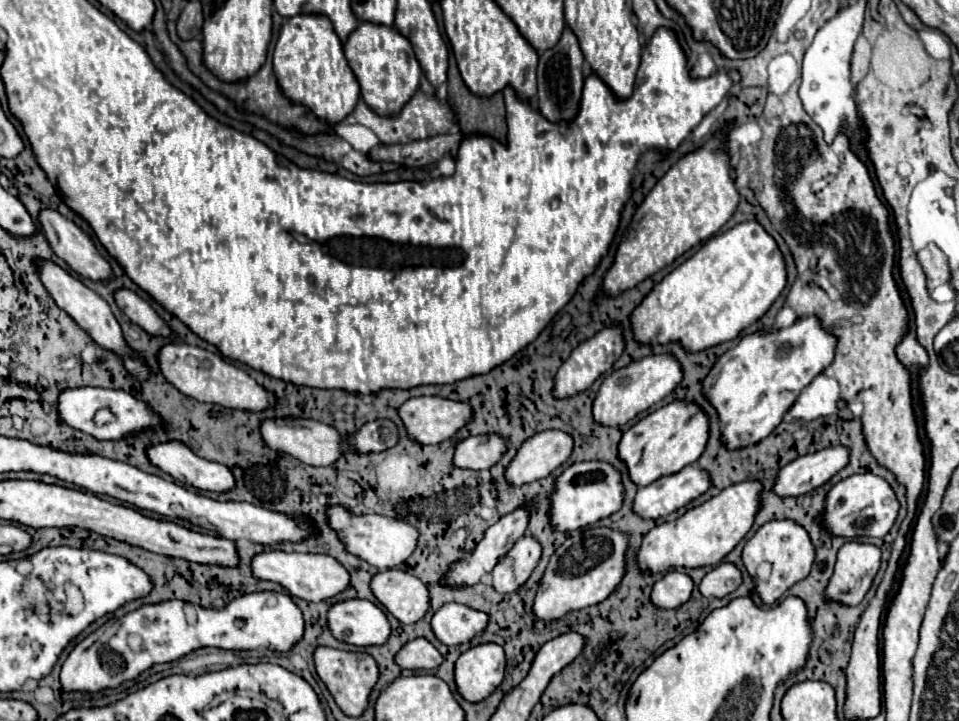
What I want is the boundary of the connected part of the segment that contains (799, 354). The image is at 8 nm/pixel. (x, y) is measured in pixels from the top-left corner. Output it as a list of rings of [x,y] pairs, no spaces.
[[[815,315],[803,317],[795,321],[787,329],[765,329],[745,335],[733,349],[723,353],[711,373],[703,381],[703,389],[711,405],[717,409],[723,427],[723,441],[729,449],[747,447],[765,439],[785,417],[785,413],[793,407],[799,393],[831,365],[835,359],[835,345],[837,337],[823,325],[823,321]]]

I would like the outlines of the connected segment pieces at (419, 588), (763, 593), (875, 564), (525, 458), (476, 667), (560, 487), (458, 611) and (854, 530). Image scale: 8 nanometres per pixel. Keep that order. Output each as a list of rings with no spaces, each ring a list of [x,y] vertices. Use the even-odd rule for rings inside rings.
[[[399,569],[377,573],[371,581],[371,589],[381,605],[401,623],[417,623],[431,607],[425,583]]]
[[[773,519],[773,521],[769,521],[743,547],[743,563],[749,571],[749,575],[755,579],[755,591],[759,593],[761,601],[767,603],[767,605],[777,603],[777,599],[781,599],[783,593],[791,585],[805,579],[811,571],[813,561],[815,561],[815,547],[809,539],[809,533],[803,529],[803,525],[799,525],[797,521],[791,521],[791,519]],[[763,561],[769,561],[773,565],[773,573],[767,581],[759,581],[755,577],[755,571],[757,571],[759,563],[763,563]]]
[[[847,541],[835,563],[835,573],[827,587],[827,597],[845,605],[857,605],[873,585],[881,567],[881,549],[871,543]]]
[[[559,429],[529,437],[511,461],[505,477],[513,485],[531,483],[551,475],[573,451],[573,437]]]
[[[483,643],[467,649],[455,663],[455,681],[467,701],[483,701],[505,677],[507,657],[497,643]]]
[[[583,461],[573,463],[557,479],[557,489],[551,497],[551,523],[559,531],[575,531],[585,525],[593,525],[599,519],[611,517],[623,505],[625,485],[621,481],[621,471],[617,471],[607,461]]]
[[[447,603],[433,615],[431,627],[445,645],[461,645],[481,635],[487,627],[487,621],[489,615],[483,611],[459,603]]]
[[[873,473],[851,475],[845,481],[837,483],[827,493],[827,507],[823,521],[829,527],[831,535],[843,537],[885,537],[893,527],[899,515],[899,501],[891,485]]]

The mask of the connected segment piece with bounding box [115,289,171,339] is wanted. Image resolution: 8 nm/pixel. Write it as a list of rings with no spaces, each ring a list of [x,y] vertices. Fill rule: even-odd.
[[[119,289],[115,293],[115,301],[119,309],[131,319],[131,323],[143,327],[149,335],[155,337],[171,337],[171,329],[167,329],[167,321],[163,321],[157,311],[139,295],[135,295],[129,289]]]

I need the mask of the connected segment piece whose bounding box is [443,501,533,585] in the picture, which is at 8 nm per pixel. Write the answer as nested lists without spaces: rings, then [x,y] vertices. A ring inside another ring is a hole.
[[[525,501],[519,509],[511,511],[509,515],[501,517],[495,525],[491,525],[485,531],[483,541],[475,547],[475,551],[469,557],[457,561],[451,567],[451,571],[443,577],[443,583],[445,585],[475,585],[475,583],[481,581],[481,577],[485,573],[491,573],[491,569],[495,567],[495,561],[499,561],[499,557],[505,557],[507,551],[511,551],[511,547],[525,535],[525,529],[527,529],[527,523],[529,523],[529,517],[531,517],[531,509],[533,509],[533,501]]]

